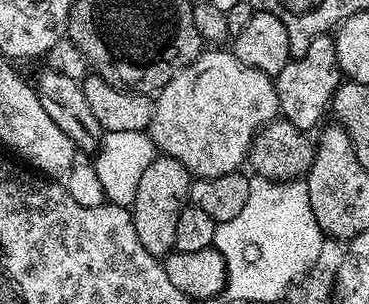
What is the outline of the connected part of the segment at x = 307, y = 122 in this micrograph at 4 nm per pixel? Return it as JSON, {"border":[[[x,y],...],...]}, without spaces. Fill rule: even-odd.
{"border":[[[321,34],[312,38],[307,52],[303,52],[303,56],[293,58],[285,65],[283,72],[275,76],[280,117],[295,124],[295,128],[300,130],[316,131],[322,125],[321,117],[330,109],[333,93],[342,81],[343,75],[337,67],[337,57],[333,55],[332,37],[329,34]]]}

